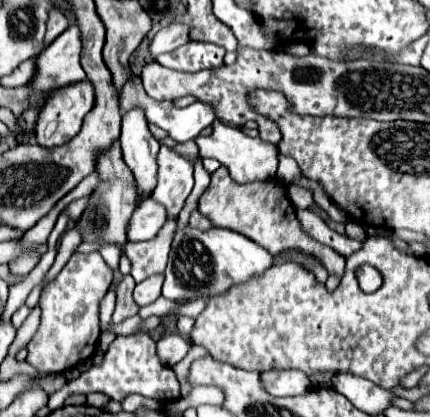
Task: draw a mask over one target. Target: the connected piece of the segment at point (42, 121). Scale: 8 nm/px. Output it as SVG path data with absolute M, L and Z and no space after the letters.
M77 81L73 85L65 85L61 89L53 89L47 97L47 103L43 105L43 111L37 117L35 125L35 135L37 143L43 147L55 147L67 143L71 137L75 137L81 131L85 115L93 109L95 105L95 89L91 81Z

